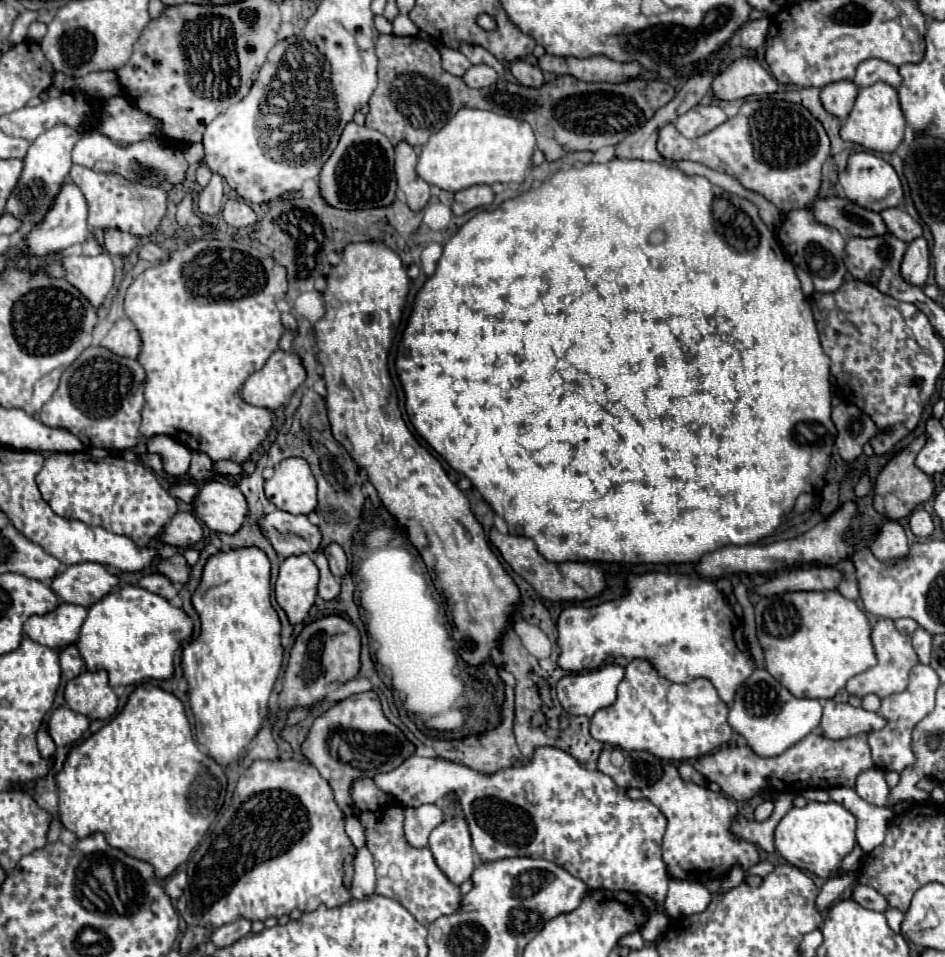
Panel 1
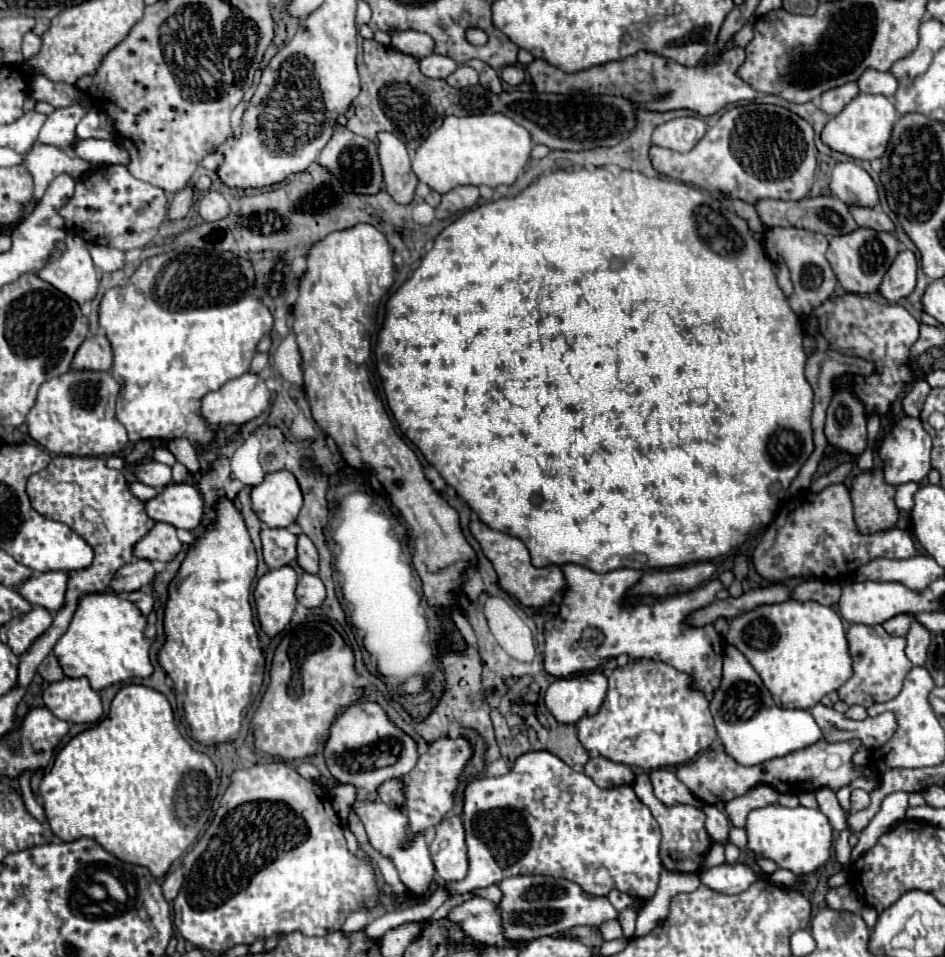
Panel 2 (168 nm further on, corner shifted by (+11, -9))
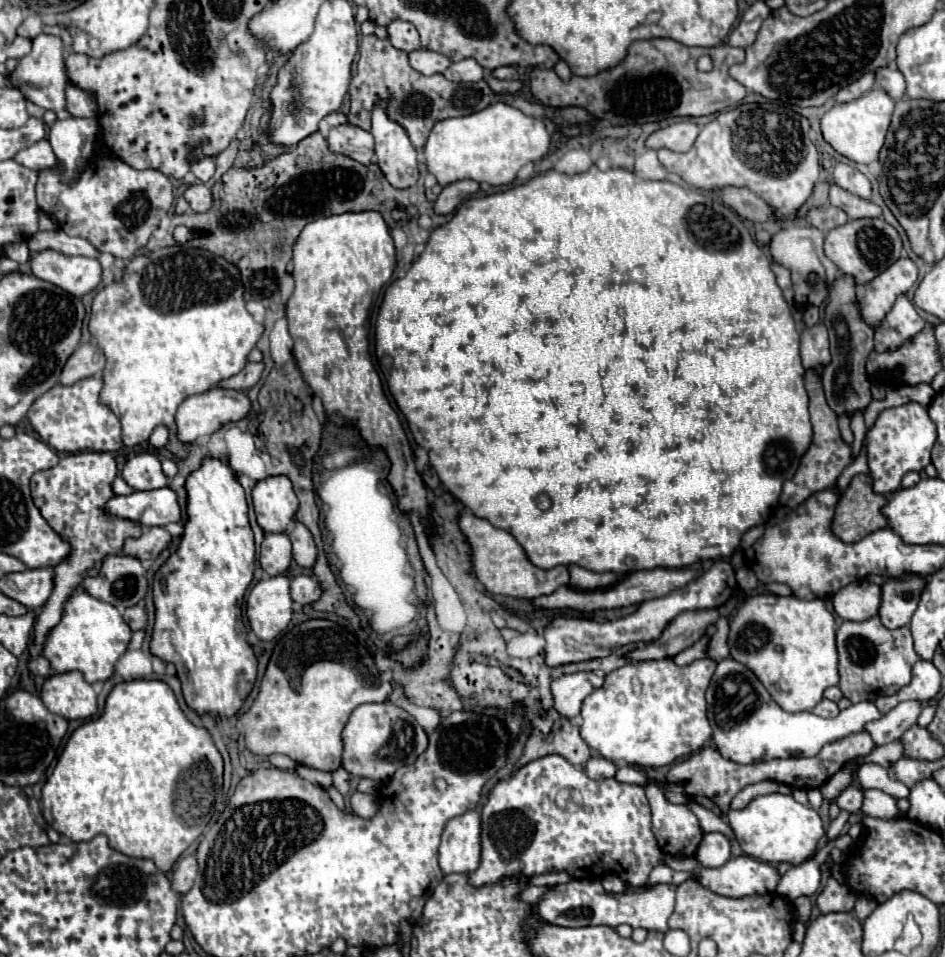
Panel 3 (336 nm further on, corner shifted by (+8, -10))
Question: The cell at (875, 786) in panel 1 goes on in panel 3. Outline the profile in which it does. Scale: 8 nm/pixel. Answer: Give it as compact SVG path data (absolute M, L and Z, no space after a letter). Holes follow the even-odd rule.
M848 786L846 790L840 792L840 796L836 798L836 804L842 808L842 810L848 810L848 812L858 812L862 808L862 800L864 800L864 794L854 788L854 786Z

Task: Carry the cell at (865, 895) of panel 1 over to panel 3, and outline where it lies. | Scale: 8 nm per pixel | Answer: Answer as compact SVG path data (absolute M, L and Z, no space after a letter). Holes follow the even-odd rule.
M830 876L824 890L816 898L816 906L822 914L850 912L854 908L854 900L856 900L856 896L848 890L848 886Z

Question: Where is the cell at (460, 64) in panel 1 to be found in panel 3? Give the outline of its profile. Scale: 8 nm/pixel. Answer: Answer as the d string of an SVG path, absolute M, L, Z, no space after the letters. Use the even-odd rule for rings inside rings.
M418 48L418 50L412 50L408 54L408 60L410 60L410 66L422 74L438 74L438 72L444 72L452 62L444 56L444 54L438 54L438 52L432 52L432 50L426 50L426 48Z

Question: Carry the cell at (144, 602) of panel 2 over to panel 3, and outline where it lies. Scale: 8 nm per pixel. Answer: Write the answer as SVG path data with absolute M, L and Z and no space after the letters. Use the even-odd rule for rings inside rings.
M132 606L122 614L124 622L132 628L132 632L142 630L146 626L146 610L142 606Z

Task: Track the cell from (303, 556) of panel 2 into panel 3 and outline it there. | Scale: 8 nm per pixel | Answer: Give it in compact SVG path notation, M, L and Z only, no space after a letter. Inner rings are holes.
M294 522L294 530L288 536L292 540L294 560L304 568L312 568L316 562L316 544L310 530L304 524Z

